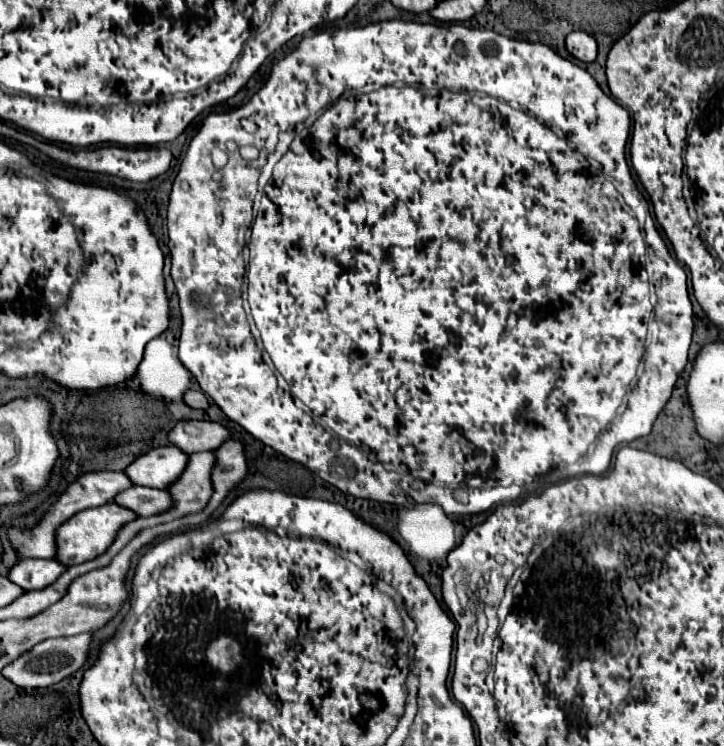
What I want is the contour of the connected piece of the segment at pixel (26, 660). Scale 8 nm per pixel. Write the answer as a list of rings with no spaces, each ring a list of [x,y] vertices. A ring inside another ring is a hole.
[[[91,633],[41,641],[39,645],[35,645],[35,649],[31,649],[31,653],[25,653],[23,657],[19,657],[19,661],[13,661],[11,665],[7,665],[7,669],[3,669],[1,675],[7,677],[9,681],[13,681],[19,687],[49,687],[49,685],[55,685],[61,679],[79,671],[87,663],[89,651],[91,651],[91,641],[93,641]]]

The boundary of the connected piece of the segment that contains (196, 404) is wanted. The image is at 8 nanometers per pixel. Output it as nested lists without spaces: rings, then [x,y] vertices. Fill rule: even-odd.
[[[189,389],[185,393],[185,403],[193,409],[209,409],[209,399],[205,397],[203,391],[195,391],[195,389]]]

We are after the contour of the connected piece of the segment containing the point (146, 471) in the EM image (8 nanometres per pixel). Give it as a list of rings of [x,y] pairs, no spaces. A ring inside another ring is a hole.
[[[157,447],[131,463],[125,473],[135,477],[135,485],[169,489],[187,469],[189,455],[179,447]]]

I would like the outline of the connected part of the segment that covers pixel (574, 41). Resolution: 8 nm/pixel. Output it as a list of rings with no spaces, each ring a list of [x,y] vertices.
[[[575,31],[567,35],[567,49],[575,59],[585,61],[585,63],[595,61],[597,57],[597,41],[593,39],[593,35],[585,31]]]

